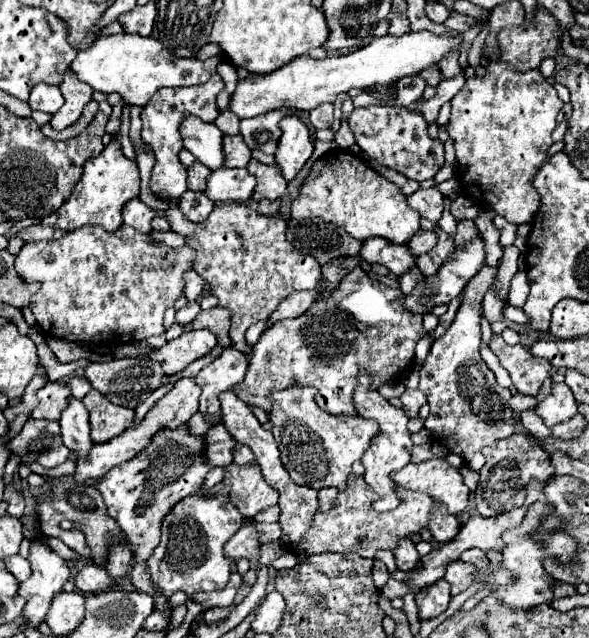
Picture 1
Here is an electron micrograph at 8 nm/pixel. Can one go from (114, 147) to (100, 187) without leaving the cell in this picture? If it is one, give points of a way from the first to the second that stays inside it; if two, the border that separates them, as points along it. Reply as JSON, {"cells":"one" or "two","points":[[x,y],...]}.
{"cells":"one","points":[[106,179]]}

